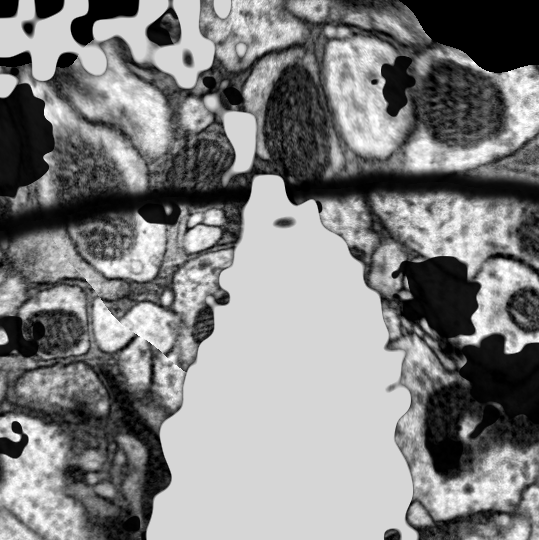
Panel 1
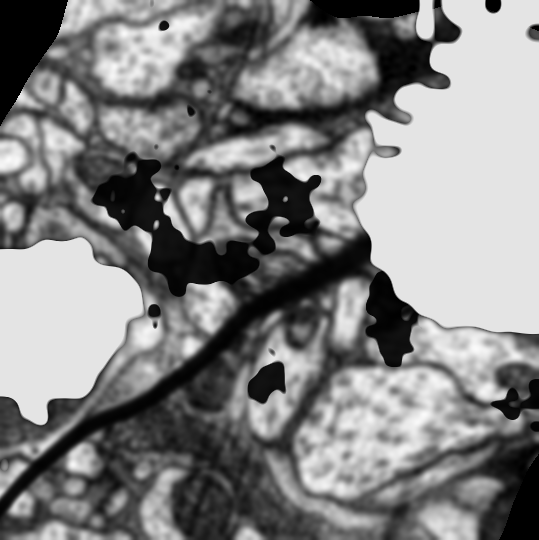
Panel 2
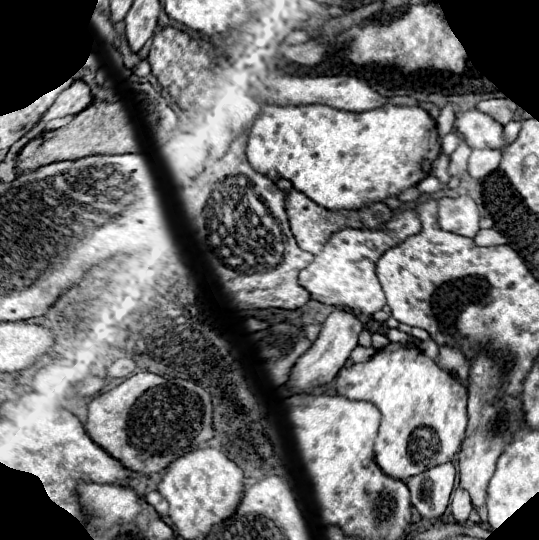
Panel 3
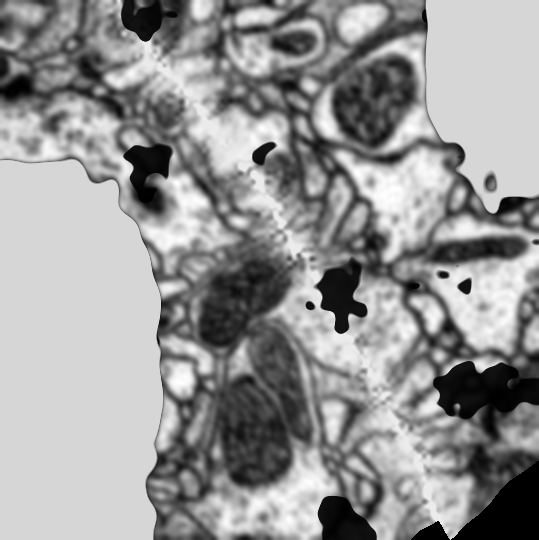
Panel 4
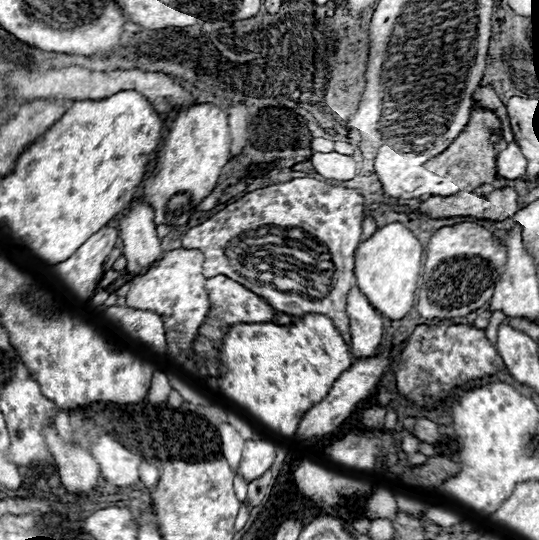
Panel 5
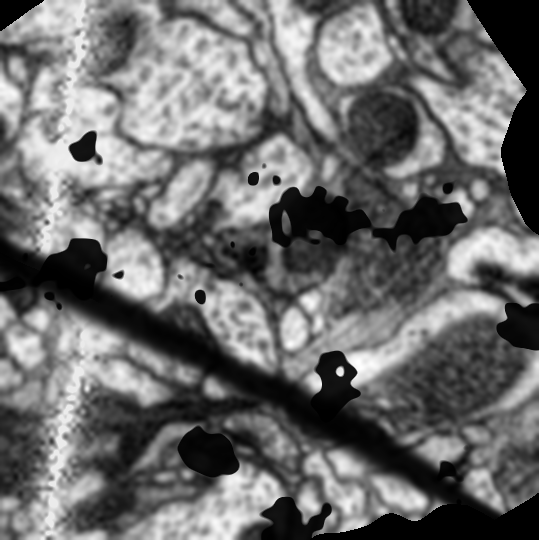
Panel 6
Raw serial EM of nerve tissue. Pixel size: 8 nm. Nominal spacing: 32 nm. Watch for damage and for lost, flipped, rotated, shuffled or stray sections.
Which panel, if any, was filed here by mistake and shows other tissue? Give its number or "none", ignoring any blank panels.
4

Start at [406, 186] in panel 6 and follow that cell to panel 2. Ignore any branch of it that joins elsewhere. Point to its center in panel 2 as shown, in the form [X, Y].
[141, 471]

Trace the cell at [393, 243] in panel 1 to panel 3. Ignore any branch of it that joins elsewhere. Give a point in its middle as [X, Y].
[321, 364]

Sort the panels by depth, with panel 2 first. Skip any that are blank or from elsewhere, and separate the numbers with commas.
2, 5, 3, 1, 6

